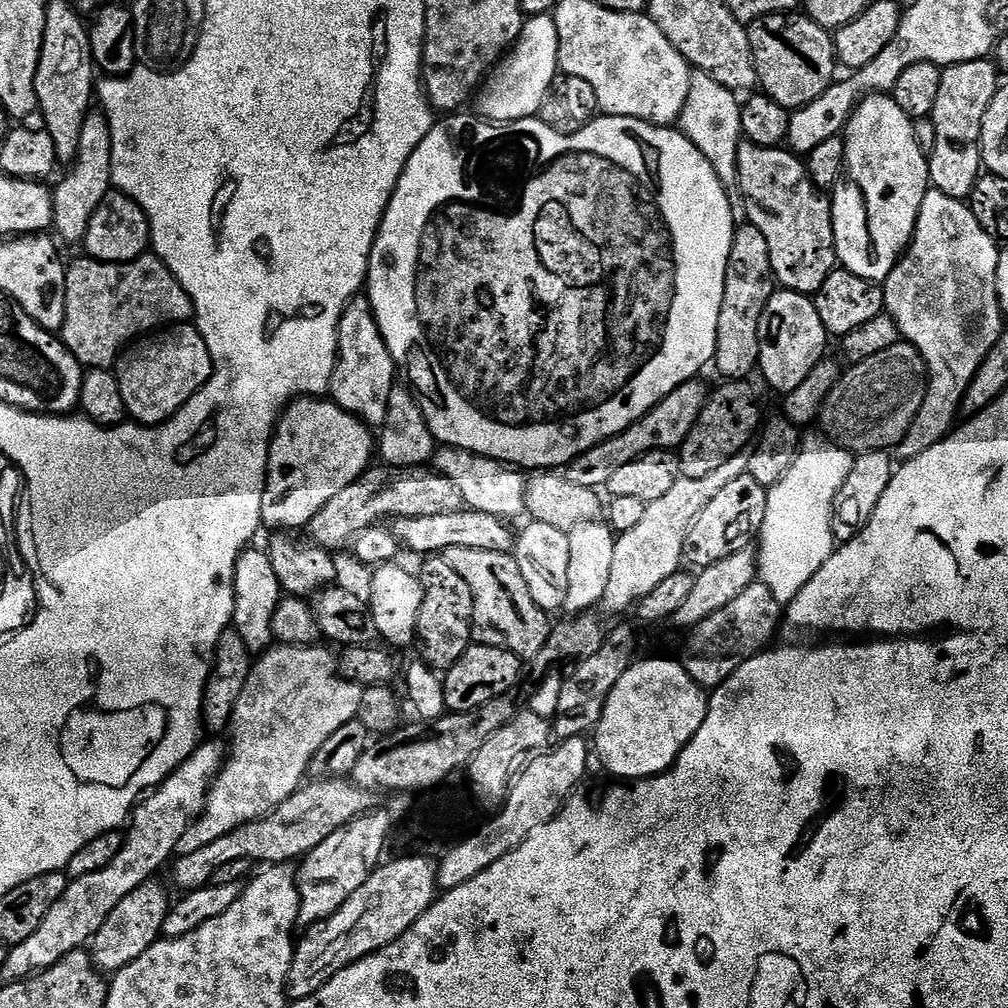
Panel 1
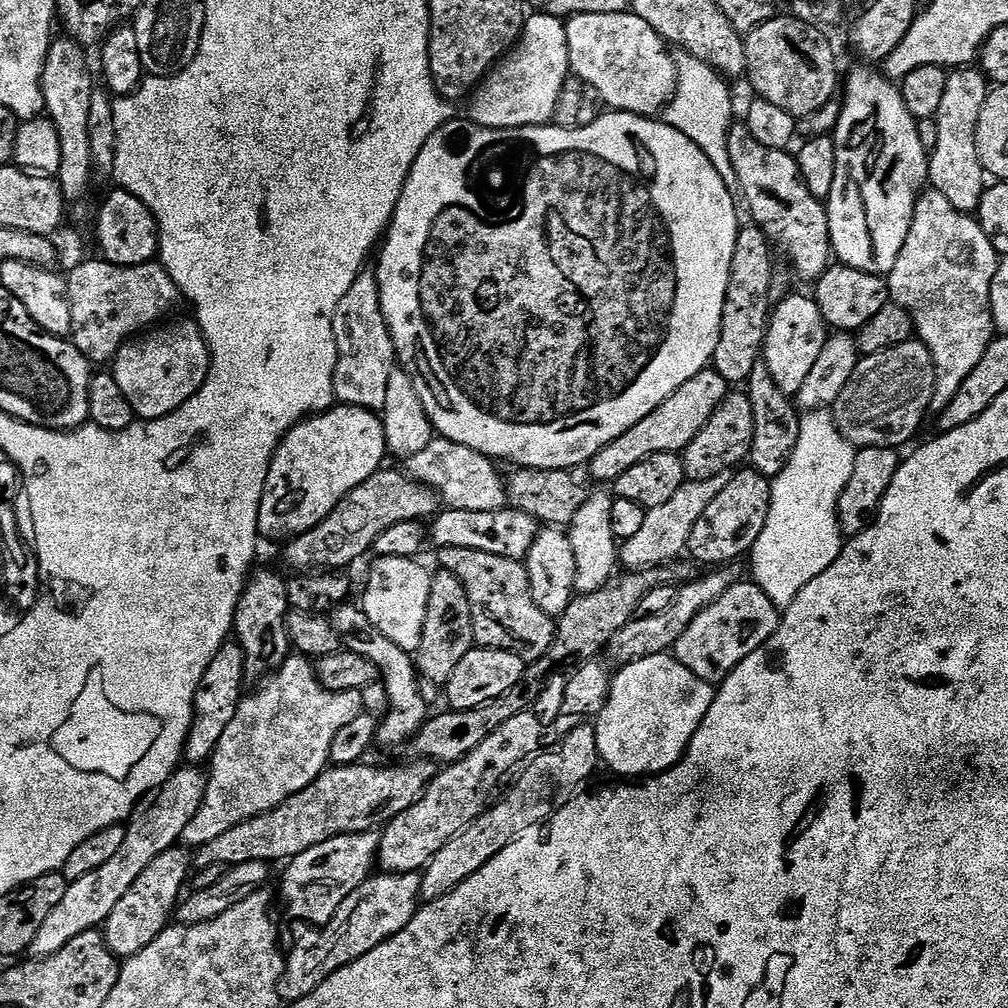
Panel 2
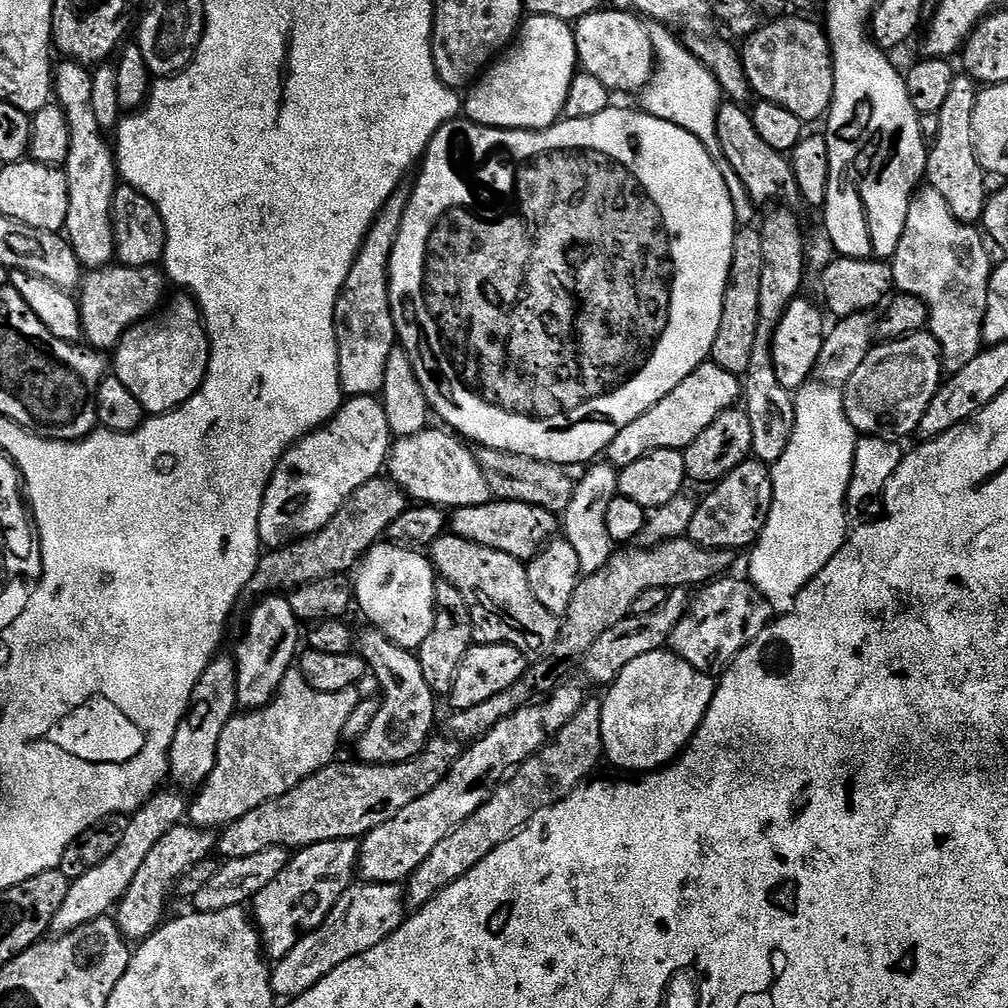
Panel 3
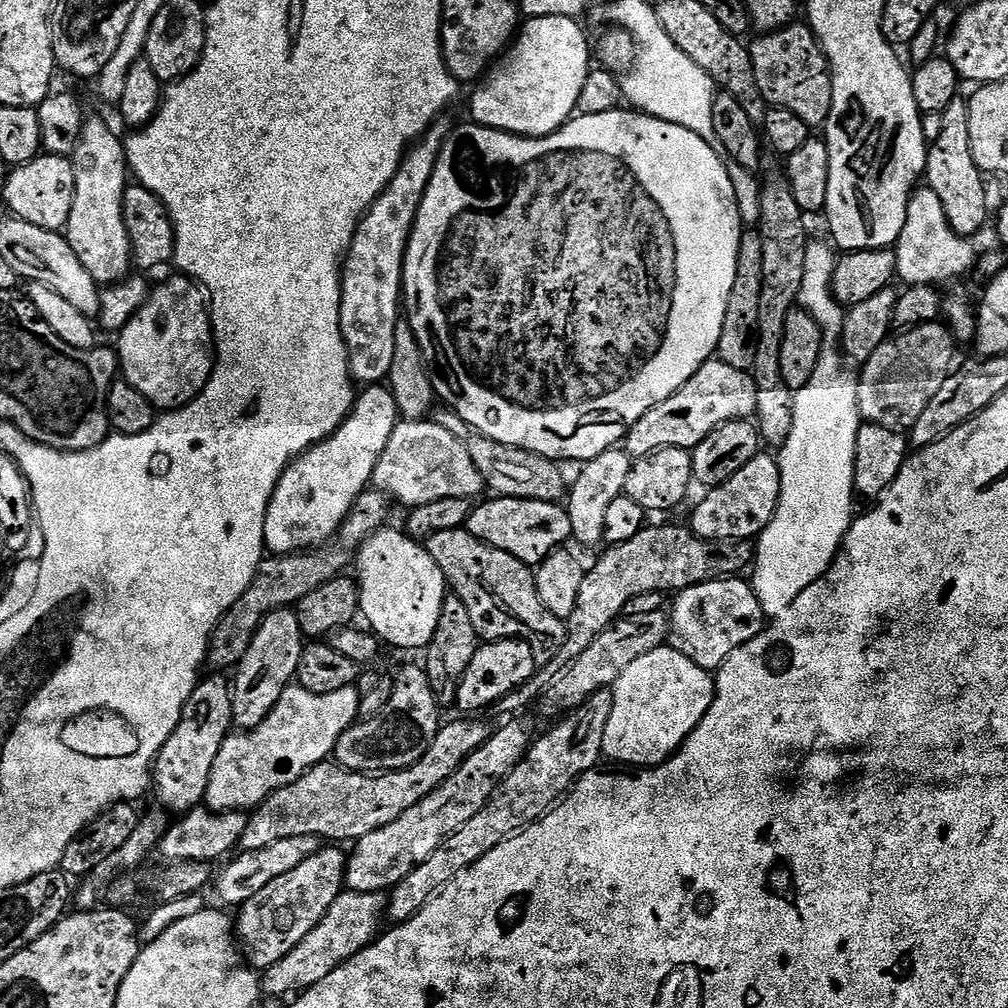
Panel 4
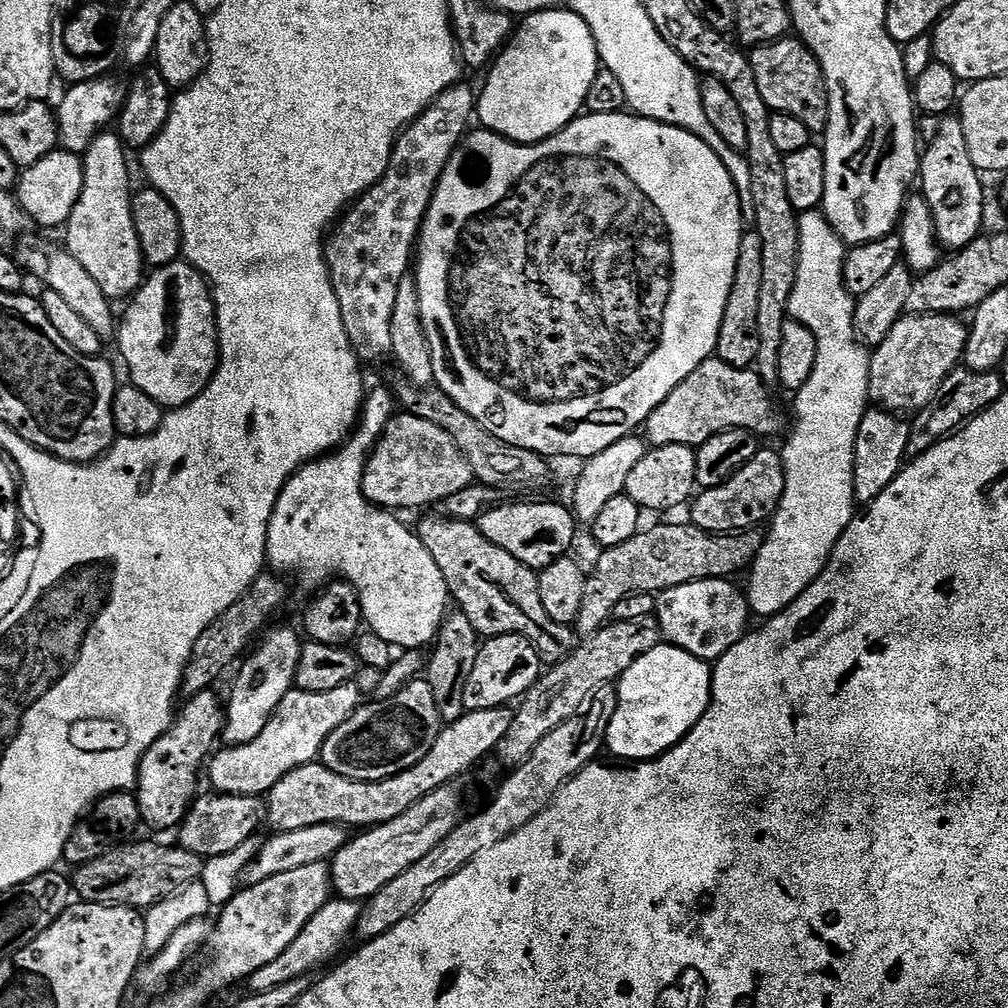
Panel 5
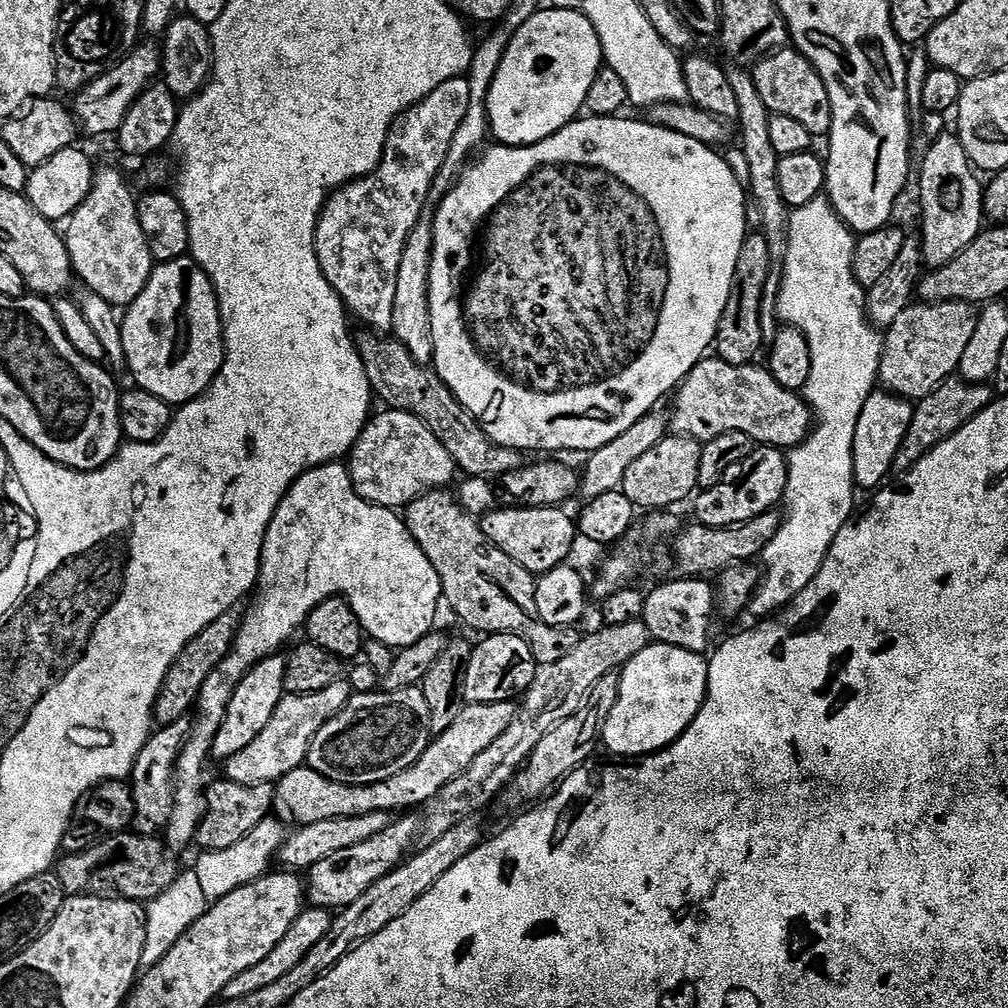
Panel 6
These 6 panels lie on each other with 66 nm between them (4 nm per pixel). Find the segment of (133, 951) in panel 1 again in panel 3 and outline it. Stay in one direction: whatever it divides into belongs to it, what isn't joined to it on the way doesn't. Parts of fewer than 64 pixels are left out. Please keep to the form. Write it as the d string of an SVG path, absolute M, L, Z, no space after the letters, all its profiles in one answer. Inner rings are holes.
M188 822L175 824L162 836L154 850L150 850L146 862L142 862L138 874L134 874L134 882L130 882L126 894L114 909L116 925L120 927L125 940L139 942L155 934L157 928L165 923L164 907L168 904L168 895L173 895L176 883L185 872L216 852L217 839L217 833L213 829L198 828Z

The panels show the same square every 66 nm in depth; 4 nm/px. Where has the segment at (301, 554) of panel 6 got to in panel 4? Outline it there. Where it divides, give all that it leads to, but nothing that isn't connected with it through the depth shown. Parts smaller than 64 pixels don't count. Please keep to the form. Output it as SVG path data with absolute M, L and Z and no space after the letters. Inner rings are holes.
M368 386L361 392L364 393L355 397L348 416L340 423L335 434L296 457L280 475L280 481L270 498L264 519L264 546L269 553L286 556L290 552L302 552L327 544L356 505L357 495L371 485L374 466L398 423L398 413L395 400L387 387ZM385 526L360 545L354 561L354 576L358 581L360 594L359 611L368 619L367 627L375 632L385 645L424 650L434 638L434 630L438 630L438 618L442 614L442 602L446 595L444 575L438 562L430 558L423 543L413 540L403 531L400 532L395 532L392 526Z

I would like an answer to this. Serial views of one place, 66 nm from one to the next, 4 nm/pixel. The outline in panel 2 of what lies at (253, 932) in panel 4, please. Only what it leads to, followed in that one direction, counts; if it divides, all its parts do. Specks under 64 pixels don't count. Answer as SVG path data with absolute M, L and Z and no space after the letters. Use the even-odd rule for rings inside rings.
M375 831L351 832L330 838L293 856L287 861L284 885L280 888L289 914L296 920L309 920L312 926L330 923L334 914L338 914L342 902L346 902L346 898L373 875L379 851L380 837Z

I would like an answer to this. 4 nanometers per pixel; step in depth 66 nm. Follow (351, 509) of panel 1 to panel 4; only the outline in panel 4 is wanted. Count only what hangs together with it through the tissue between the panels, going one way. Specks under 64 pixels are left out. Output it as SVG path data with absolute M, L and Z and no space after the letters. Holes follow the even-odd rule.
M365 490L357 495L356 505L327 544L302 552L290 552L286 556L272 554L263 560L250 586L246 586L242 598L238 598L238 602L234 602L234 606L226 610L226 614L220 619L220 625L212 631L212 636L208 640L207 667L212 670L235 669L246 650L250 650L250 642L264 617L279 608L292 608L302 598L306 598L310 590L318 590L318 586L341 575L347 569L344 567L347 564L349 567L355 561L360 545L389 523L388 504L390 505L389 497L384 493Z

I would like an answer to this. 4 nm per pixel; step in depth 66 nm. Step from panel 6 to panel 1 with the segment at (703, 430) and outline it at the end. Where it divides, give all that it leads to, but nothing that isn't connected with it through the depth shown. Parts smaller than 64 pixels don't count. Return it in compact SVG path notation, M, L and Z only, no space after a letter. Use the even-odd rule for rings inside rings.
M697 378L682 382L666 398L662 398L642 418L638 418L626 430L622 430L616 436L595 444L590 450L576 456L566 465L566 475L574 486L586 486L587 488L603 489L622 466L634 462L634 458L642 458L647 452L659 452L661 450L676 450L684 443L684 439L694 430L702 410L706 406L710 395L710 388L703 384L703 379Z

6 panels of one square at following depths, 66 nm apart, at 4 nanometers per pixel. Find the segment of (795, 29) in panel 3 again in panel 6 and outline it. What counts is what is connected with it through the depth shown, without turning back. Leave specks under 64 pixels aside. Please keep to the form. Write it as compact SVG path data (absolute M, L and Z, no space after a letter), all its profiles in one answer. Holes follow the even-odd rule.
M785 46L777 52L771 52L751 69L751 74L754 86L758 86L758 95L762 102L766 102L773 116L786 114L786 118L802 122L812 137L827 137L832 129L832 107L830 94L826 94L826 82L822 82L818 70L797 48Z

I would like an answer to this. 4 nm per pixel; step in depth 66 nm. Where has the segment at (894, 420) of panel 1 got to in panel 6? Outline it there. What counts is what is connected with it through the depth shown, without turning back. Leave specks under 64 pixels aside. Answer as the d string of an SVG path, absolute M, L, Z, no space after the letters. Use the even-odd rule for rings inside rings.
M943 300L940 304L909 304L883 333L879 383L887 391L895 392L909 402L926 398L959 369L962 354L974 334L977 315L973 305L961 300Z

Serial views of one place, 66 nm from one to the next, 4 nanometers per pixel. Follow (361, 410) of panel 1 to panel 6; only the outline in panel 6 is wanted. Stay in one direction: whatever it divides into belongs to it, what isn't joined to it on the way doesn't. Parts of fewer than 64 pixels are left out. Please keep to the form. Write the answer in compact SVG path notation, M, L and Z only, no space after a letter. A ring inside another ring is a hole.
M467 75L455 76L442 82L438 90L426 94L422 102L410 105L394 121L392 129L388 131L380 165L368 176L337 188L320 213L316 227L316 257L322 274L344 301L345 309L353 317L356 315L369 324L373 333L388 334L392 331L394 294L398 291L398 266L402 266L402 250L406 250L406 238L426 210L432 184L446 162L446 154L450 154L450 142L454 142L454 134L458 134L458 126L462 126L466 110L470 110L470 82Z

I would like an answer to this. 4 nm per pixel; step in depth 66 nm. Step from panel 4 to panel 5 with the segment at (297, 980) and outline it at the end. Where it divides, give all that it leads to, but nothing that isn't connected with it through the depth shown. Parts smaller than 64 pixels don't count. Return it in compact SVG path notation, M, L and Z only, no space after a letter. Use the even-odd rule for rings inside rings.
M329 899L328 903L322 906L322 910L318 910L314 918L310 918L306 926L302 926L302 934L298 934L298 938L294 938L294 942L290 942L290 946L286 946L286 950L282 950L282 954L274 958L274 962L262 966L262 970L254 970L254 974L246 981L247 987L250 986L252 992L274 990L274 986L282 986L282 982L290 982L299 976L315 973L315 968L326 963L343 946L344 939L353 935L360 910L361 905L357 901Z

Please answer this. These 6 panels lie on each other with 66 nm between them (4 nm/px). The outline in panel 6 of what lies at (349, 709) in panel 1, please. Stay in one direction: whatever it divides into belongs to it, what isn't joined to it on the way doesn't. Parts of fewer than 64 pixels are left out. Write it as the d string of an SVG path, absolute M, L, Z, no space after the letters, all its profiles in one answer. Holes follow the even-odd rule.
M343 679L314 694L284 695L278 702L278 710L274 710L274 718L266 722L266 730L262 730L262 734L242 750L242 754L226 761L227 779L239 784L272 784L290 774L290 770L301 767L307 761L314 734L318 734L318 730L322 730L322 726L326 726L326 722L346 706L353 694L351 684Z

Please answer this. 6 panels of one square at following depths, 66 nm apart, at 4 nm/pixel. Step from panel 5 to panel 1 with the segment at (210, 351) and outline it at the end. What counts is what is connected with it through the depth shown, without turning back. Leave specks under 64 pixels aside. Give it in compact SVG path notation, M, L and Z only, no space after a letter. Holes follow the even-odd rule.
M189 322L169 326L135 341L121 355L114 371L122 386L122 402L126 402L128 416L137 424L151 426L169 420L175 412L182 410L182 406L186 406L186 402L190 402L190 398L194 398L194 394L198 394L200 387L212 376L212 359L202 334L195 323Z

